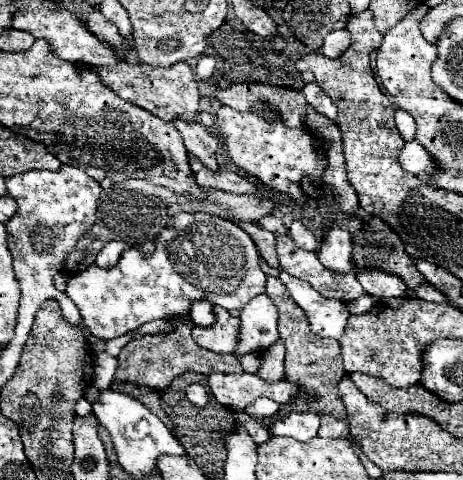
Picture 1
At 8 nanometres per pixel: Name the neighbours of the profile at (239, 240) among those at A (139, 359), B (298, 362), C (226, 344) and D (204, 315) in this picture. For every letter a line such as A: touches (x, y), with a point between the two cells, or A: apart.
A: touches (179, 315)
B: touches (264, 284)
C: touches (221, 306)
D: touches (199, 298)

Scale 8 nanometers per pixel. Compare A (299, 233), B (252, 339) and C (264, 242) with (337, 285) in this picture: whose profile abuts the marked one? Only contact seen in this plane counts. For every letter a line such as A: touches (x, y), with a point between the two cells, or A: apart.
A: touches (298, 246)
B: apart
C: touches (276, 252)

